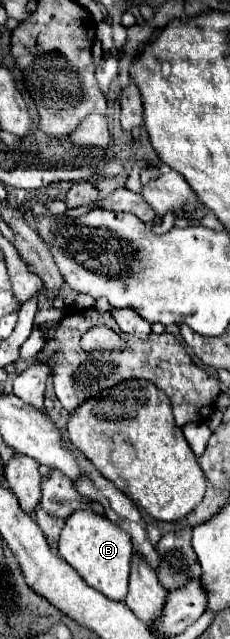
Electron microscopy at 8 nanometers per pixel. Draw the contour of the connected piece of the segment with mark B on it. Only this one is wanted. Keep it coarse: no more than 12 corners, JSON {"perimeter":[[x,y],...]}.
{"perimeter":[[76,510],[60,556],[88,586],[124,602],[130,536]]}

